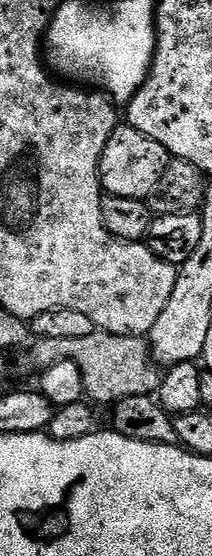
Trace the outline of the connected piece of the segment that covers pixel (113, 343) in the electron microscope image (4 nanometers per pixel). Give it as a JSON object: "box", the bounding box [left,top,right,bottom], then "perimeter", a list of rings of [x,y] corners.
{"box":[31,329,161,405],"perimeter":[[[93,329],[90,337],[74,337],[74,341],[36,339],[31,347],[32,363],[37,369],[54,366],[56,362],[73,362],[84,378],[84,395],[93,404],[114,405],[126,397],[155,396],[160,390],[161,368],[152,358],[147,338],[139,335],[115,335]]]}

